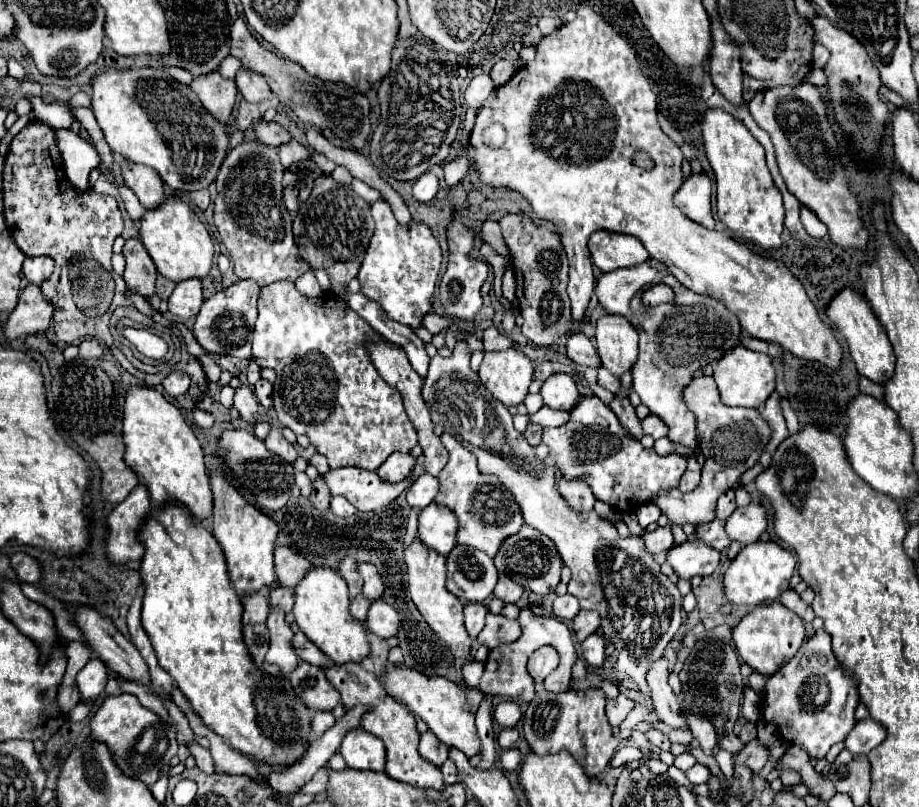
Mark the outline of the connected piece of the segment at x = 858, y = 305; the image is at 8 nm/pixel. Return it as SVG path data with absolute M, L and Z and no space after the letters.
M848 286L842 288L838 294L834 294L834 298L826 306L826 316L832 320L832 324L846 340L850 356L856 362L860 374L868 376L872 382L878 384L882 384L882 380L888 380L894 374L894 352L890 348L890 340L882 330L878 318L874 316L874 312L870 310L870 306L864 302L862 294L856 288Z

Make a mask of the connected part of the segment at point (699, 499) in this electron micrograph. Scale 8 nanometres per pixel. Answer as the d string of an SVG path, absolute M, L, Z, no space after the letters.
M694 376L686 388L682 388L682 400L688 406L688 410L696 416L696 430L700 438L700 452L704 454L706 462L702 468L702 480L696 490L690 494L682 494L680 490L666 490L660 492L652 502L668 516L670 524L700 524L714 520L714 508L716 500L722 492L734 488L734 484L740 480L740 476L752 468L766 442L770 440L770 428L760 418L758 410L750 408L730 408L720 402L718 388L714 384L712 376Z

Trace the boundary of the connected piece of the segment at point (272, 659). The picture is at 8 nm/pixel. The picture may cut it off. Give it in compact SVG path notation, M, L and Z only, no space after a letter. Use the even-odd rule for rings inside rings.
M278 610L270 612L266 626L268 626L268 632L270 632L270 650L266 654L264 664L274 664L274 666L280 668L280 672L284 676L288 676L302 662L302 660L298 660L298 656L292 648L294 632L284 622L282 612L278 612Z

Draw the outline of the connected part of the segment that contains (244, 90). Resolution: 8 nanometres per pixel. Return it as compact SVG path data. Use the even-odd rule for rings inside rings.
M240 68L236 72L236 86L238 86L238 92L242 94L242 98L248 102L254 102L254 104L262 104L262 102L270 100L270 96L272 96L272 90L268 88L264 76L258 72L246 70L246 68Z

